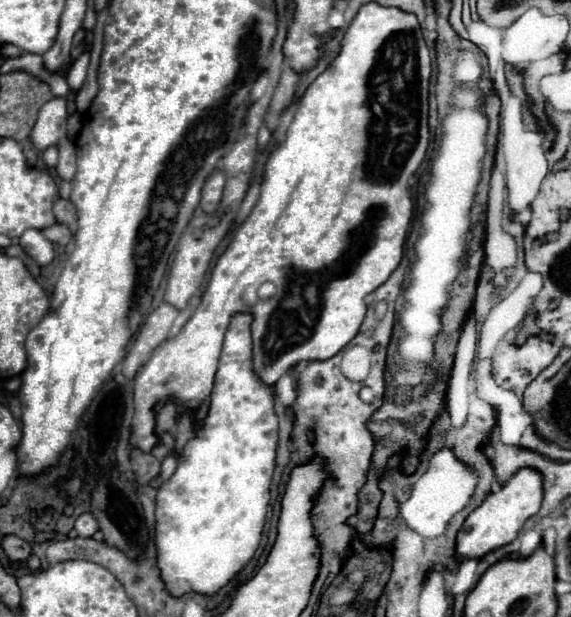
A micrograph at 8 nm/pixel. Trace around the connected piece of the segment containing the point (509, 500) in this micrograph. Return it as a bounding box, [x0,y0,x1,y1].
[456,468,542,560]

